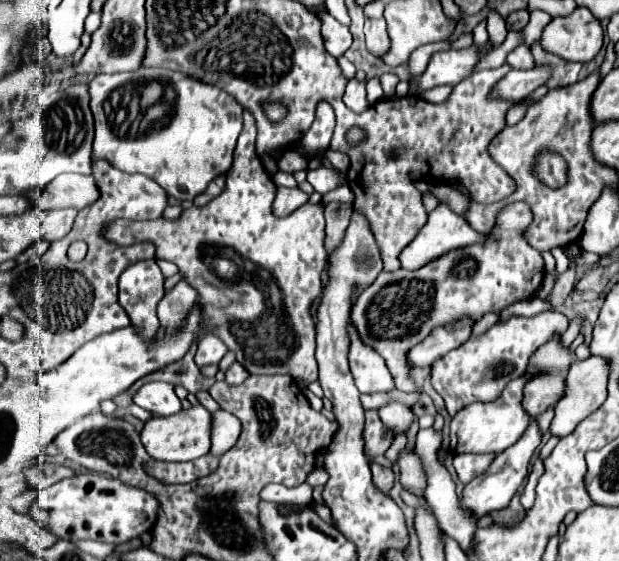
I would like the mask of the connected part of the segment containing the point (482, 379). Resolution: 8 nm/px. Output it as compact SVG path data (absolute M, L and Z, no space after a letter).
M545 310L545 312L541 312L533 318L521 318L521 316L509 318L507 322L495 324L493 328L489 328L483 336L469 338L465 344L461 344L459 348L451 350L449 354L445 354L437 362L433 362L433 366L431 366L431 384L443 396L445 408L451 416L455 416L457 410L465 408L471 402L489 402L489 400L497 398L503 392L507 382L511 382L513 378L519 378L521 374L525 374L525 370L529 368L529 358L537 352L537 346L543 346L545 342L549 342L549 338L553 338L553 334L563 334L567 330L567 326L569 326L567 316L557 312L557 310Z

